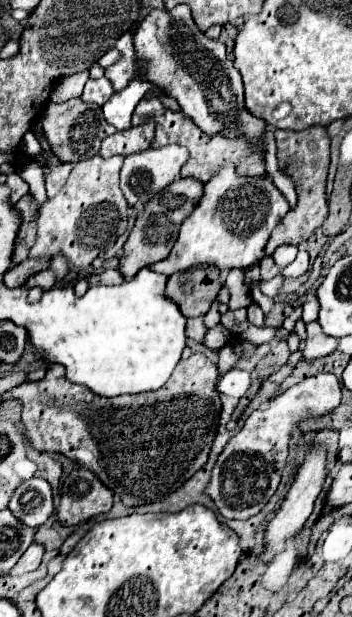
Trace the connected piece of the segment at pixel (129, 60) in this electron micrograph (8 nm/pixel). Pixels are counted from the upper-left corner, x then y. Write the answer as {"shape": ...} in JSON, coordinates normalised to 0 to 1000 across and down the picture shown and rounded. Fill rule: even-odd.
{"shape":[[[355,53],[349,60],[338,60],[327,76],[338,79],[344,96],[298,112],[298,125],[321,135],[327,147],[344,147],[372,128],[395,125],[395,115],[384,109],[384,79],[378,79],[372,53]]]}

